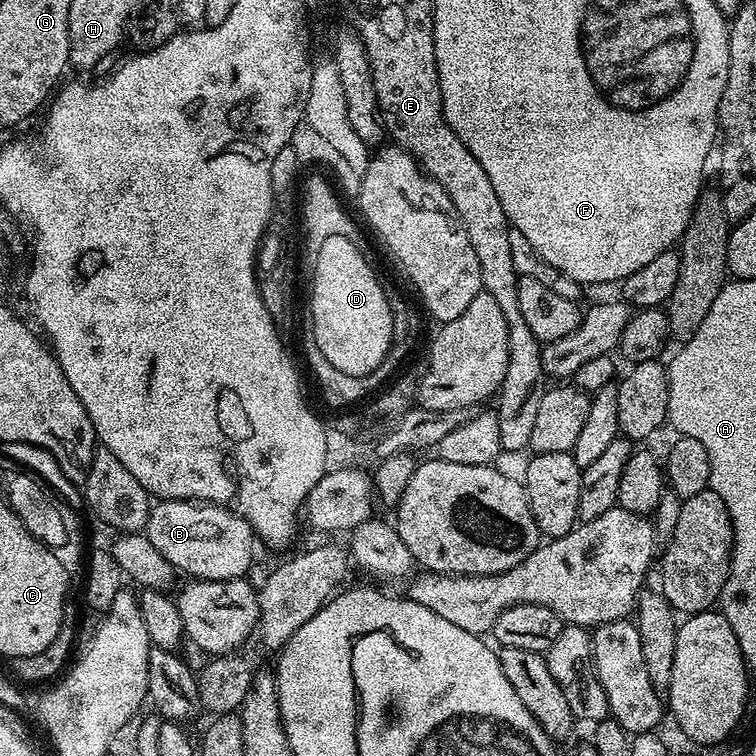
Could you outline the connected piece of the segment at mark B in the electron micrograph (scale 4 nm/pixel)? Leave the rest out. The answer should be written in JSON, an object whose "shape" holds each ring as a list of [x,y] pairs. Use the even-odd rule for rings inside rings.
{"shape":[[[162,500],[151,505],[146,525],[148,541],[181,573],[201,580],[239,580],[252,568],[258,537],[245,516],[221,503]]]}

